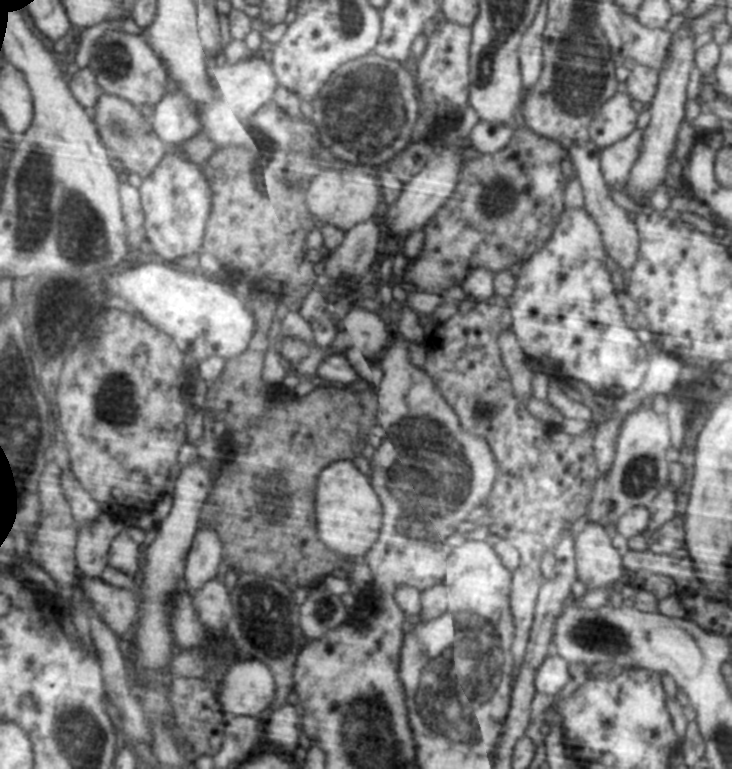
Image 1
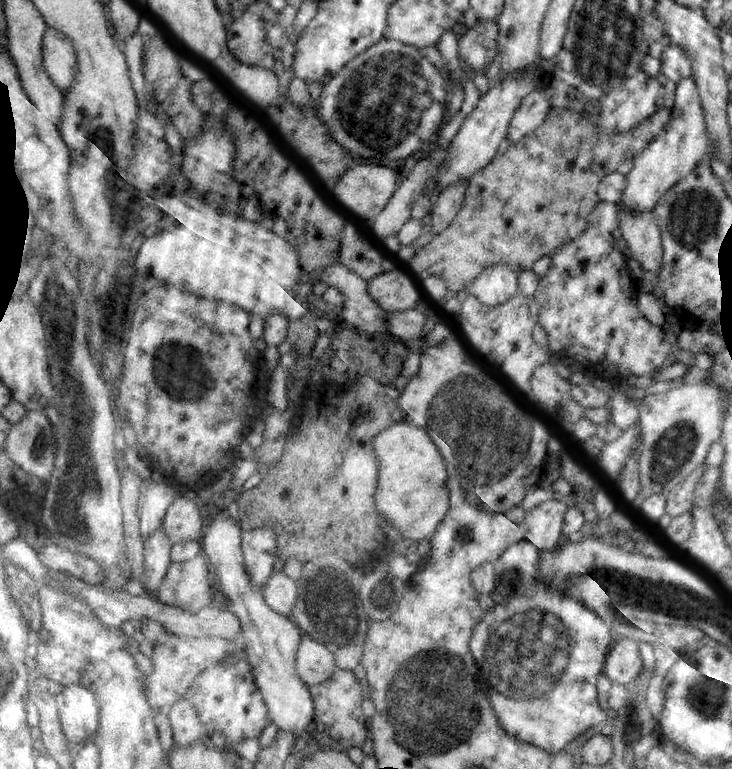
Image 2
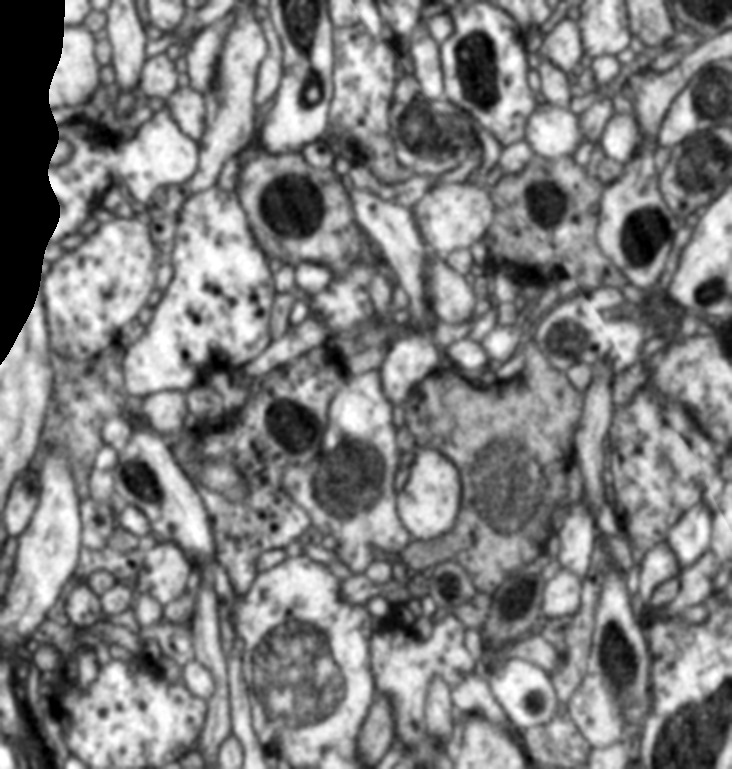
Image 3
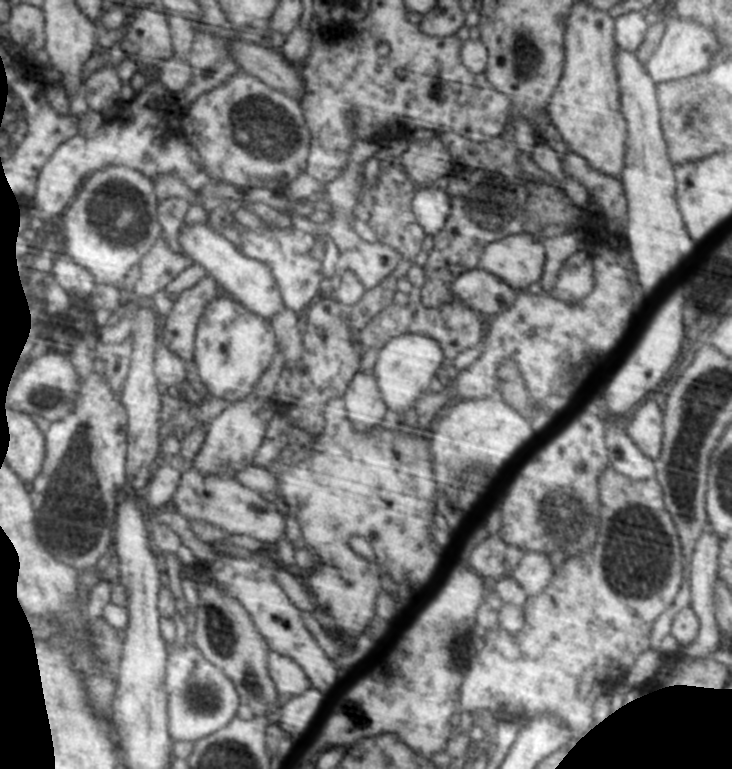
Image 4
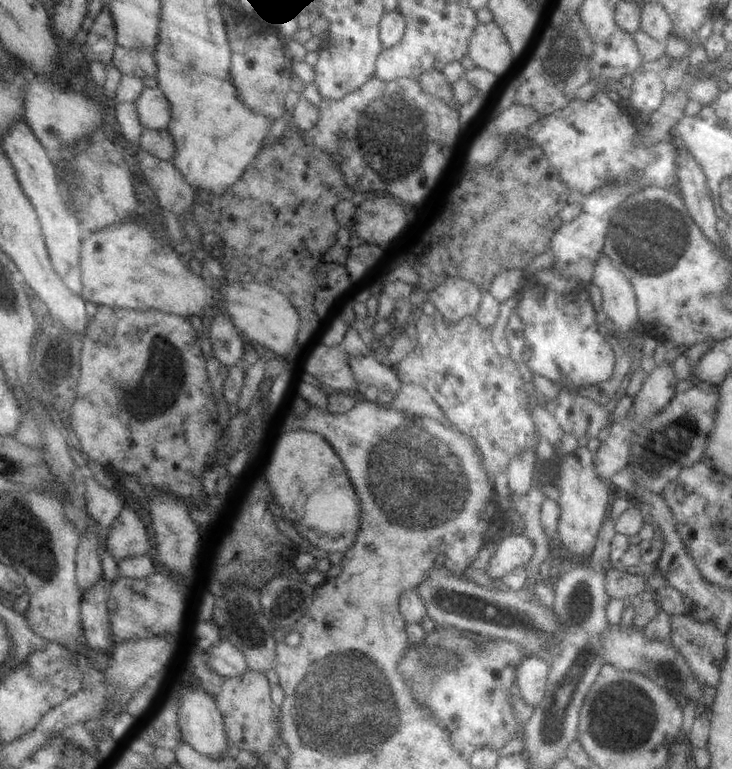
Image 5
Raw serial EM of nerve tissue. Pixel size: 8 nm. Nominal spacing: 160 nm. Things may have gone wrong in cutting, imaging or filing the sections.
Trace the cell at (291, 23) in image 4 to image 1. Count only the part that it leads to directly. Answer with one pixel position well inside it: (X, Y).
(461, 6)

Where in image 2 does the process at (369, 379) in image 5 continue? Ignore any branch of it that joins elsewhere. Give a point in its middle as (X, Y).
(407, 325)

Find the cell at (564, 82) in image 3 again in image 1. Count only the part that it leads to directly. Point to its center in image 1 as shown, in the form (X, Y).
(274, 10)

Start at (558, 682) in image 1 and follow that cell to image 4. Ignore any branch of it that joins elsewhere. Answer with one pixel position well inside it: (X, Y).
(290, 677)

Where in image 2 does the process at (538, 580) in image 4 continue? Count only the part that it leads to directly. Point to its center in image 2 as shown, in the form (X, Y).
(282, 594)

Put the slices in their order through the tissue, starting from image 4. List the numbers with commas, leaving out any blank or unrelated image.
4, 5, 2, 1, 3

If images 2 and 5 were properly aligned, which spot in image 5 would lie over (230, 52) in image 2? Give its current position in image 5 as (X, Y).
(237, 75)

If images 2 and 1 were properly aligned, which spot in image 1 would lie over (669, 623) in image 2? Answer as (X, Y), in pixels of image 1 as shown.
(612, 663)

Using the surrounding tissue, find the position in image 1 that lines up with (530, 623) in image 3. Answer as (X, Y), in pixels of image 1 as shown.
(241, 625)

